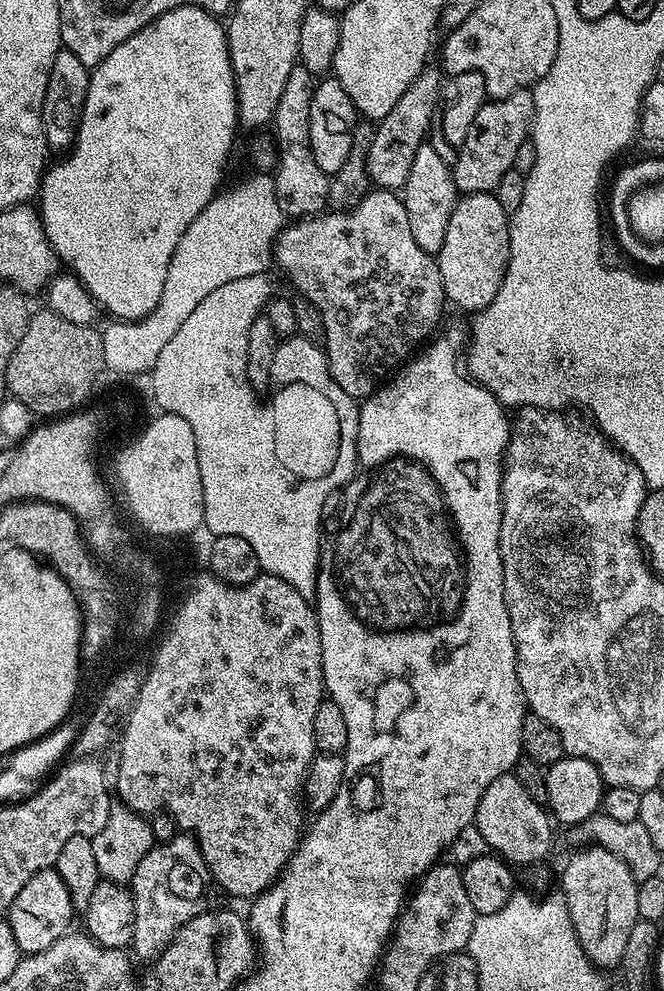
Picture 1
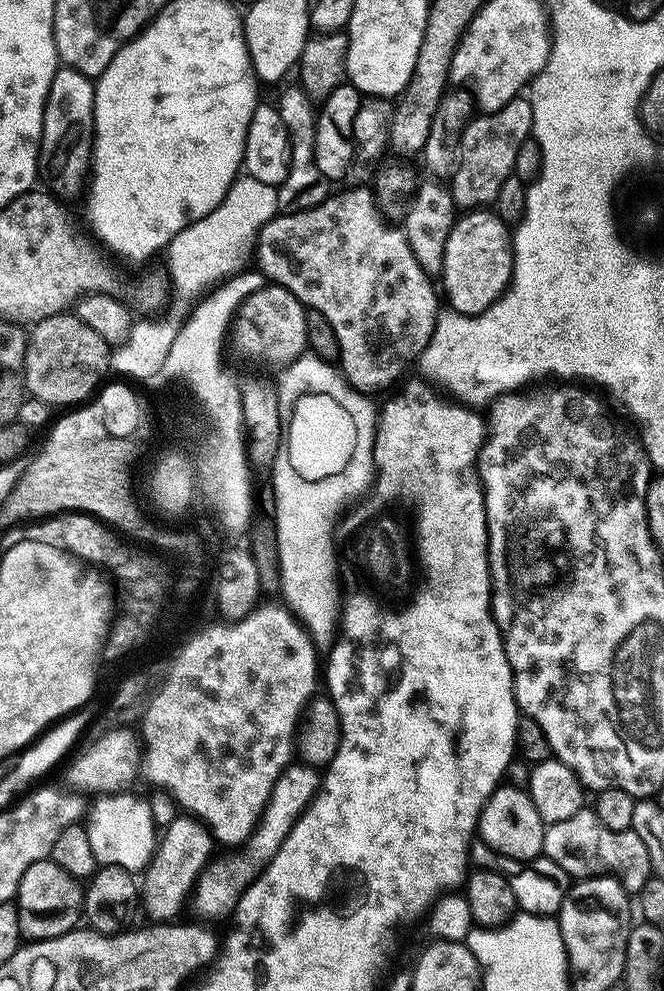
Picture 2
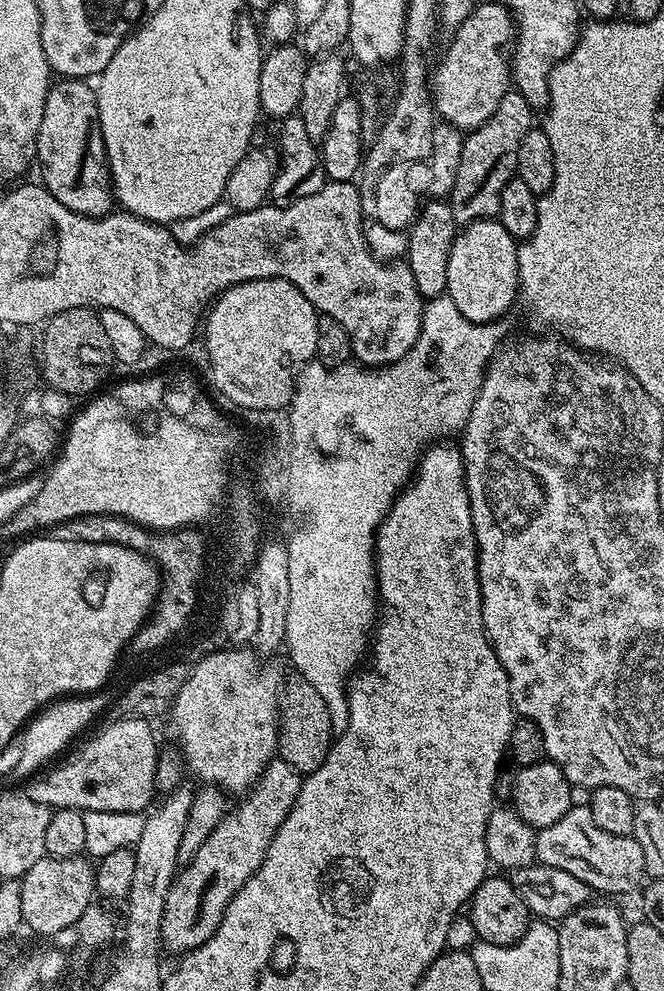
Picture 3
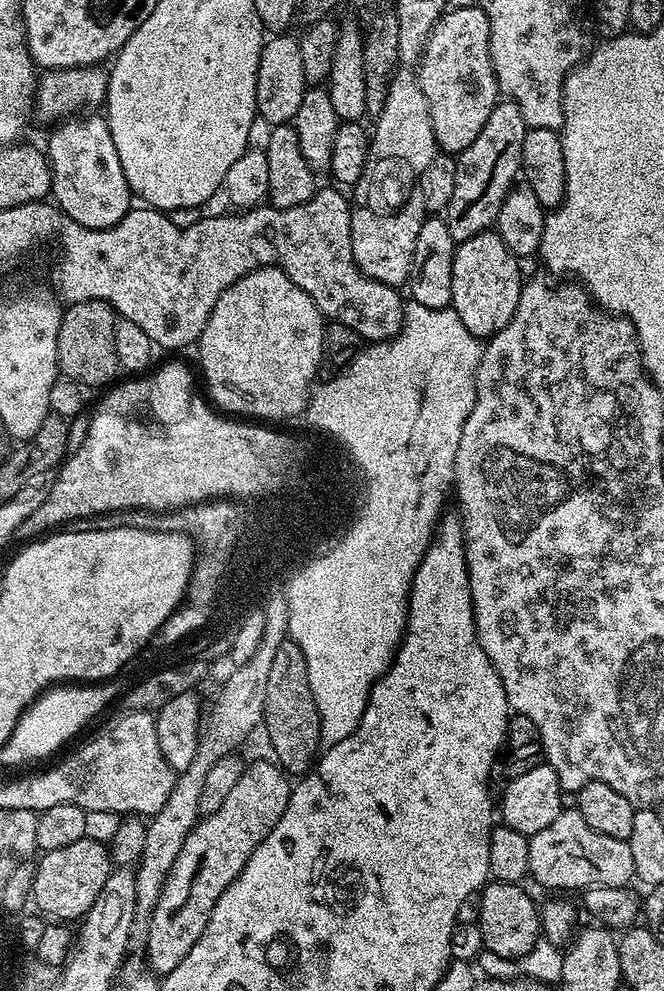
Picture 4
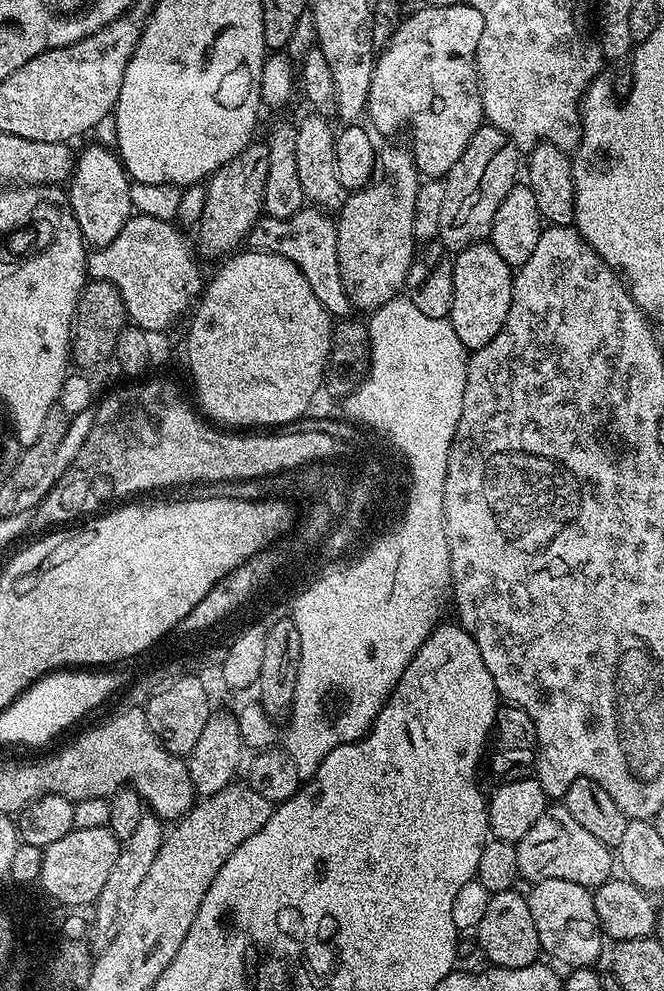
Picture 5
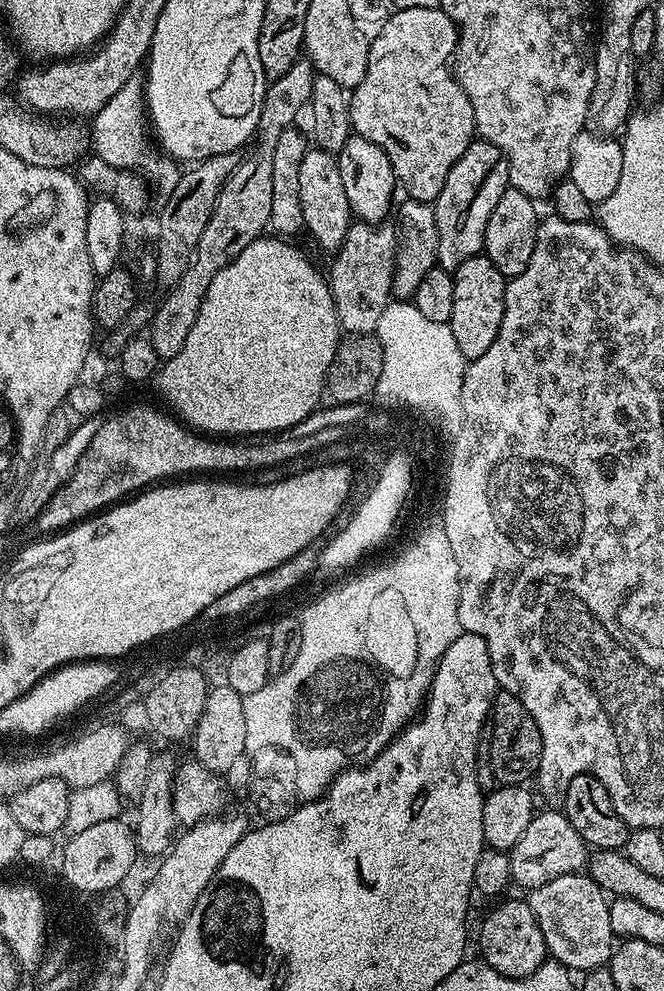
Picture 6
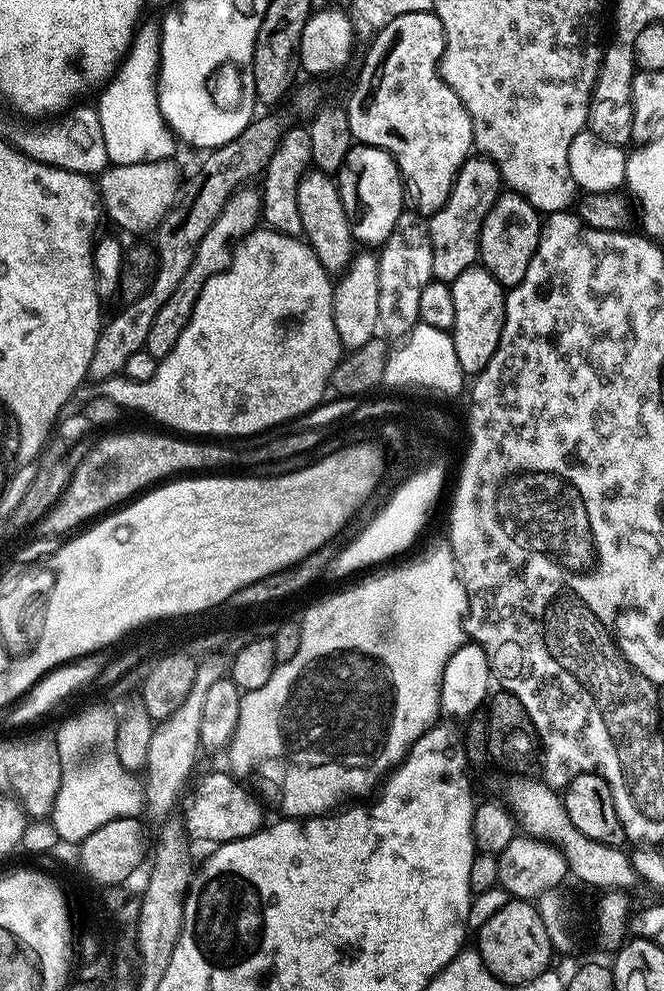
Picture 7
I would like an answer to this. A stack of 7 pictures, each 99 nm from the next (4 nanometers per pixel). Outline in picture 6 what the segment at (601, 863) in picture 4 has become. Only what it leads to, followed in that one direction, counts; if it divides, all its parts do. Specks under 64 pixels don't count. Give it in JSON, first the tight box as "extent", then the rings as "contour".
{"extent":[508,810,590,890],"contour":[[[544,810],[537,811],[532,817],[530,826],[522,833],[522,838],[508,852],[510,870],[512,871],[512,884],[515,887],[531,890],[550,882],[560,875],[579,873],[590,859],[590,849],[584,839],[570,826],[564,817],[563,811]]]}

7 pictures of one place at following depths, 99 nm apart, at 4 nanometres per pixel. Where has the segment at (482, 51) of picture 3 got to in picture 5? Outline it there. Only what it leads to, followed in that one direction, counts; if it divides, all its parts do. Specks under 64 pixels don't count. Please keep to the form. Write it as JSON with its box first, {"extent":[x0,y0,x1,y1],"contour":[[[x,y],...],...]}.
{"extent":[366,2,485,182],"contour":[[[467,2],[420,8],[413,16],[405,15],[401,19],[387,44],[379,49],[375,57],[366,109],[367,123],[384,136],[394,135],[399,128],[412,128],[412,160],[420,176],[429,181],[436,182],[447,177],[454,162],[462,158],[470,138],[474,138],[474,134],[485,123],[480,82],[474,71],[483,29],[482,14],[478,14],[478,10],[474,10]]]}

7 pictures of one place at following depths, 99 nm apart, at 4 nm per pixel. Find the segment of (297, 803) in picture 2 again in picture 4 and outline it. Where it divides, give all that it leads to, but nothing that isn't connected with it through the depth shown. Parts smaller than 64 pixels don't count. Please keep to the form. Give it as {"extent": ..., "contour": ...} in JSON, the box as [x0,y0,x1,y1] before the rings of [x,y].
{"extent":[147,760,293,973],"contour":[[[268,760],[249,763],[226,802],[222,802],[214,814],[197,820],[186,842],[182,842],[148,923],[147,963],[153,973],[172,972],[174,966],[190,954],[194,942],[202,938],[202,930],[206,930],[206,922],[224,888],[238,878],[250,854],[254,854],[256,847],[278,826],[292,796],[293,785],[288,784],[284,769]]]}

